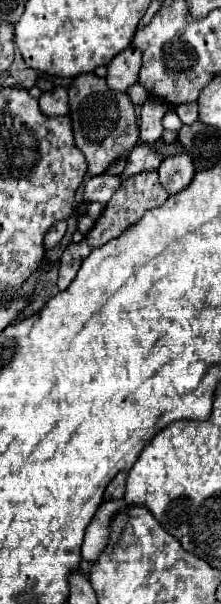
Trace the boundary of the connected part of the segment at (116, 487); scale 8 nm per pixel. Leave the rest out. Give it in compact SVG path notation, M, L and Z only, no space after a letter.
M119 472L111 482L109 486L105 488L105 500L111 500L111 498L123 498L125 494L125 478L127 478L127 472Z

